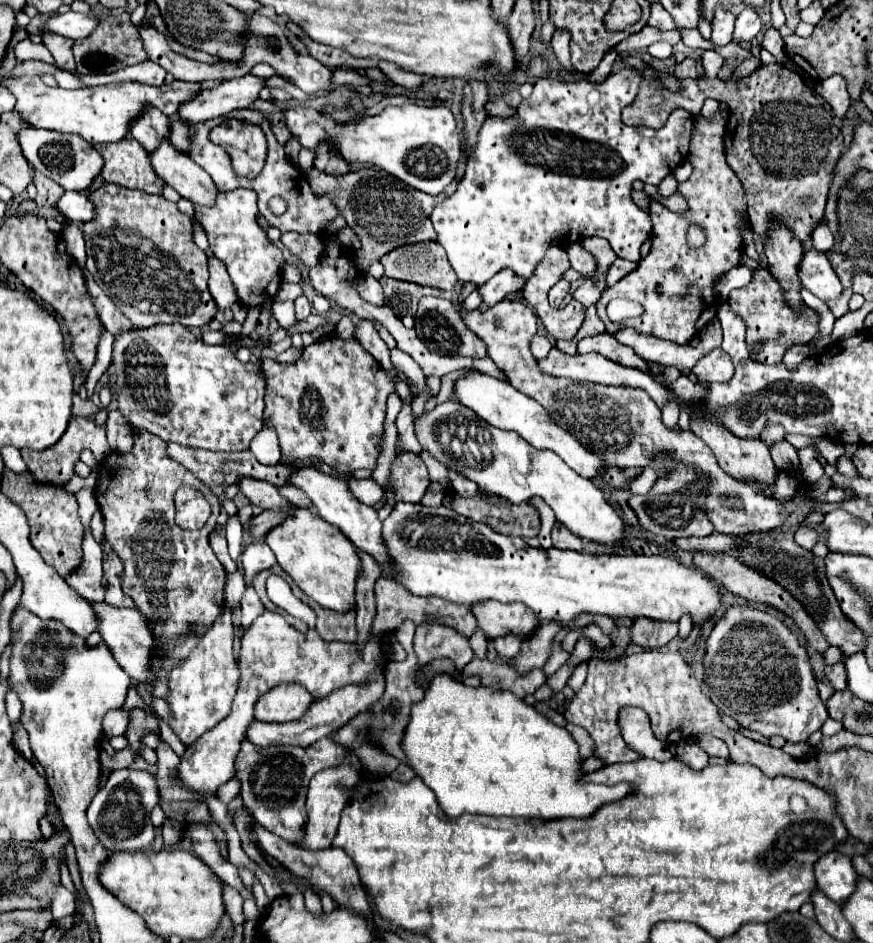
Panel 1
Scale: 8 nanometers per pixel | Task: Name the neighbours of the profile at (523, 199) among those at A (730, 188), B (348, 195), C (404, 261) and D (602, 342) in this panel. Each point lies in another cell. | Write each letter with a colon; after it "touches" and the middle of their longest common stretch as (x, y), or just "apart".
A: touches (690, 138)
B: touches (431, 213)
C: touches (447, 258)
D: apart

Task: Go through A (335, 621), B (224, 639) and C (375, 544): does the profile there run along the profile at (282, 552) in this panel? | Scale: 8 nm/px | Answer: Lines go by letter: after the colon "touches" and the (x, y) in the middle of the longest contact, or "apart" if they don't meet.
A: touches (327, 607)
B: apart
C: touches (335, 526)

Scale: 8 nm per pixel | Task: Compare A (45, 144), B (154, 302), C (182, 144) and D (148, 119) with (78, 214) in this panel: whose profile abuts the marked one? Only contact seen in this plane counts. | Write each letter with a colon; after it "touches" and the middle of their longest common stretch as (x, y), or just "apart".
A: touches (72, 190)
B: touches (93, 209)
C: apart
D: apart

